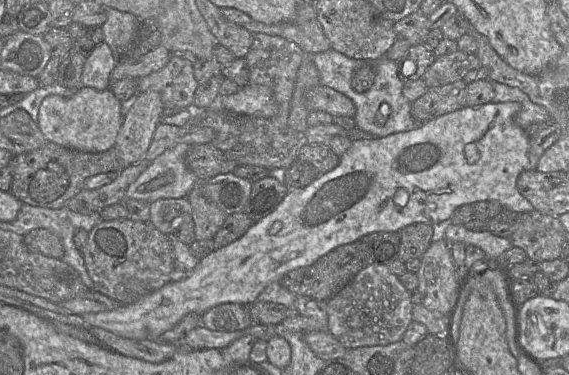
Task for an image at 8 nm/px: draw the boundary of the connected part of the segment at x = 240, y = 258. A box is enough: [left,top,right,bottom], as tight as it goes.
[82,102,533,340]

